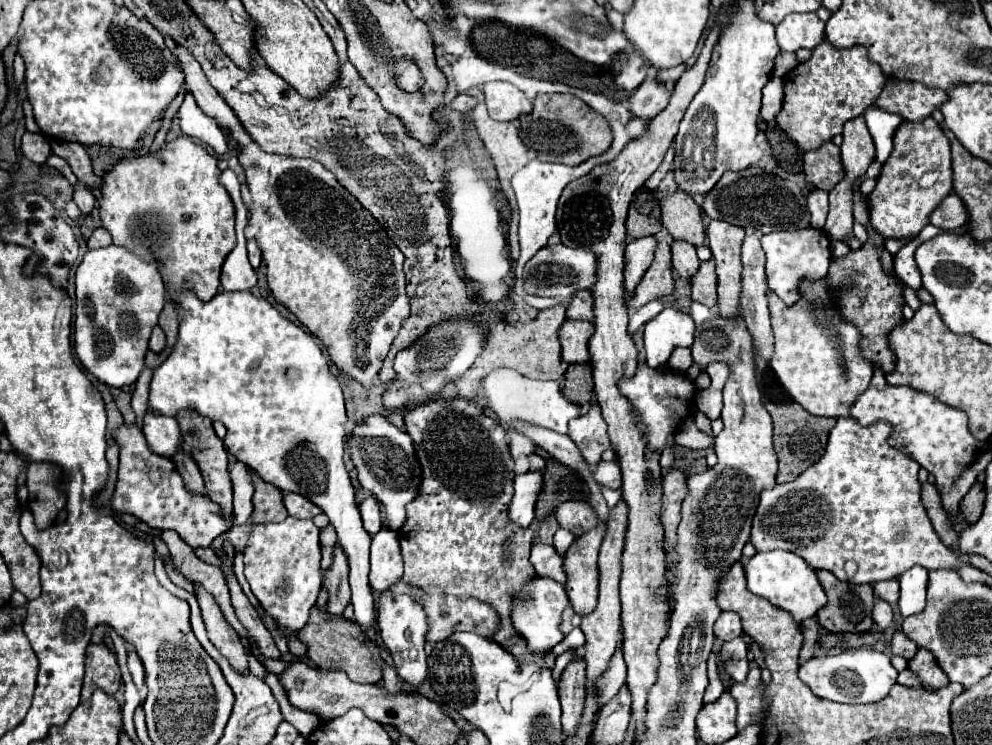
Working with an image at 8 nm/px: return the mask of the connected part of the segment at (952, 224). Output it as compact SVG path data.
M950 192L930 214L930 224L934 224L940 230L960 230L968 224L968 218L970 216L964 202L958 198L958 194Z

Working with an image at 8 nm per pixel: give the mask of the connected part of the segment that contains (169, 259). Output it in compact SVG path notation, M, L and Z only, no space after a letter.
M178 138L164 142L156 154L146 154L130 160L118 160L102 176L102 200L100 200L100 220L110 232L114 244L130 248L132 234L140 246L156 248L154 258L162 266L166 286L176 294L178 290L194 290L194 294L208 302L218 294L220 288L220 268L226 254L236 246L234 234L234 204L226 188L218 182L220 168L218 158L210 154L204 146L196 144L192 138Z

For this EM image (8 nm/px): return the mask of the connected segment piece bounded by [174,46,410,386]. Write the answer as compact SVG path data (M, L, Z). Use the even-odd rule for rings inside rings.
M174 46L174 56L178 68L186 76L186 86L196 98L198 106L218 122L238 142L238 160L246 170L248 188L252 194L250 206L250 224L260 226L256 240L262 248L262 258L268 266L268 286L276 302L290 308L290 312L306 326L322 344L328 348L332 362L350 378L358 380L364 386L372 386L374 378L382 368L392 340L396 338L402 320L410 314L410 304L404 290L404 272L402 262L404 254L392 244L388 234L382 230L374 216L362 208L362 204L348 194L346 188L338 184L332 172L322 164L306 158L284 158L264 152L240 126L232 108L226 100L214 90L214 86L204 76L196 58L182 46Z

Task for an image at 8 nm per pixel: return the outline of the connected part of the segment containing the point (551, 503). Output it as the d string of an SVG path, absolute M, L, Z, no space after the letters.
M550 460L544 468L544 490L536 504L536 516L538 520L544 520L548 514L554 512L554 506L558 506L558 502L566 502L570 498L586 502L588 496L590 492L580 472L570 470L556 460Z

